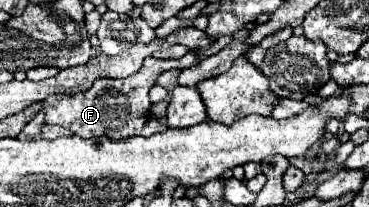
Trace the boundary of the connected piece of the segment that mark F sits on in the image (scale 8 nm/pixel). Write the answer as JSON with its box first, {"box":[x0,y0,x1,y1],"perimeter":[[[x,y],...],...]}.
{"box":[42,50,198,140],"perimeter":[[[190,50],[186,56],[180,60],[158,60],[158,58],[146,58],[142,68],[120,80],[112,78],[100,78],[94,82],[94,86],[86,94],[54,94],[42,102],[42,108],[46,110],[46,124],[60,124],[68,130],[72,130],[80,138],[98,138],[98,136],[110,136],[112,140],[118,138],[130,138],[130,136],[140,136],[144,124],[150,118],[150,98],[148,92],[156,84],[156,78],[172,68],[192,68],[198,64],[198,50]]]}

